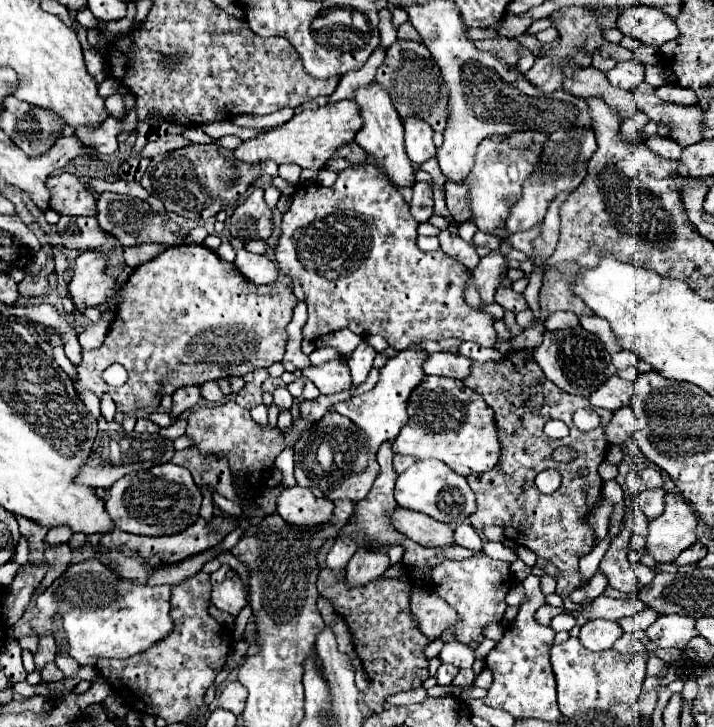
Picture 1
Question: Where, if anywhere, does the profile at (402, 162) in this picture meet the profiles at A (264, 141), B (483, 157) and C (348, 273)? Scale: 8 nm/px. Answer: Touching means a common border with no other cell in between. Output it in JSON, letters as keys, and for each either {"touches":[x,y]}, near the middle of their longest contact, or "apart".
{"A":{"touches":[359,115]},"B":"apart","C":{"touches":[386,177]}}

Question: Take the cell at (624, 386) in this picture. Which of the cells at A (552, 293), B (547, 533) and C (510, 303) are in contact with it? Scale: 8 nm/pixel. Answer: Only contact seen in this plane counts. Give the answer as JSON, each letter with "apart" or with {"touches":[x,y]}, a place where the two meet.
{"A":"apart","B":{"touches":[604,408]},"C":"apart"}

